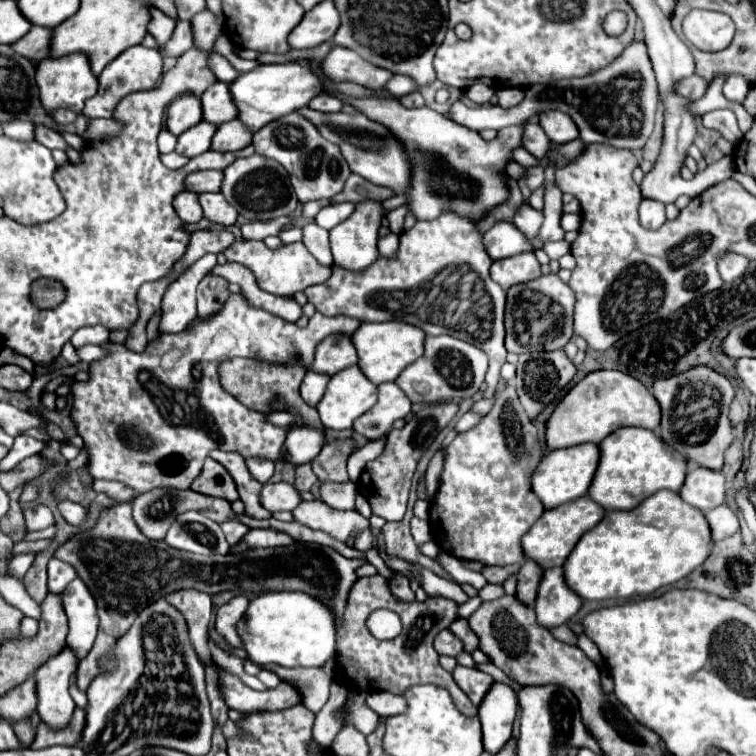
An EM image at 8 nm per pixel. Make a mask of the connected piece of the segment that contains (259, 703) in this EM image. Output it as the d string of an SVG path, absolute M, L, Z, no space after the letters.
M219 669L219 679L221 679L221 693L225 695L229 707L243 713L283 711L303 703L301 691L289 681L281 681L275 689L255 691L243 685L235 675L225 673L223 669Z

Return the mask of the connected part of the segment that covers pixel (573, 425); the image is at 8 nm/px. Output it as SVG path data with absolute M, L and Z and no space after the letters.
M593 371L577 385L573 385L549 415L545 423L545 443L549 449L565 449L581 443L601 443L619 427L641 427L657 431L659 419L659 403L637 379L621 371Z

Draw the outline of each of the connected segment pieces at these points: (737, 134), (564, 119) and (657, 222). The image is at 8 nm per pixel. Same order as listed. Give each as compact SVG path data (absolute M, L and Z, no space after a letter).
M717 109L717 111L709 111L703 115L703 125L717 129L723 133L725 139L729 139L733 145L737 145L743 139L743 133L739 131L737 123L735 123L735 115L731 109Z
M545 111L539 115L539 125L543 127L545 135L551 139L551 143L569 143L579 137L577 125L569 115L561 111Z
M643 199L641 207L639 207L639 219L641 219L643 227L649 227L649 229L661 227L667 221L667 217L665 217L665 205L661 201Z

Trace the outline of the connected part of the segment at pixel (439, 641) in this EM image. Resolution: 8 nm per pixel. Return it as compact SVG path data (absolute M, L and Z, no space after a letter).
M443 629L437 637L435 637L435 649L439 655L451 655L455 657L457 653L463 651L463 643L461 639L457 639L457 635L453 635L449 629Z

